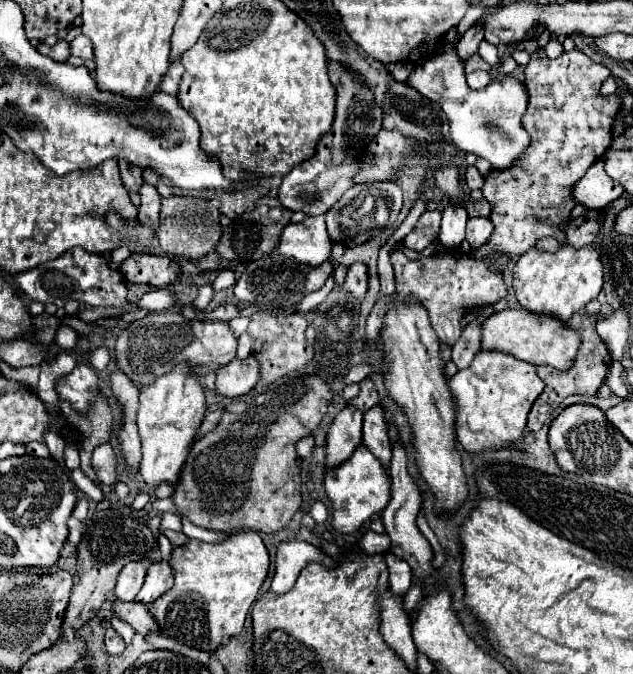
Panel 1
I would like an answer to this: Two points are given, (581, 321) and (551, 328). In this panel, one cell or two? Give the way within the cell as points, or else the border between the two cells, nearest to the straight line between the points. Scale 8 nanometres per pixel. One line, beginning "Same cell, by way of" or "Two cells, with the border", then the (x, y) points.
Two cells, with the border (536, 367), (549, 365), (554, 369), (567, 371), (573, 366), (582, 340), (581, 335), (576, 330), (569, 328), (566, 323)

